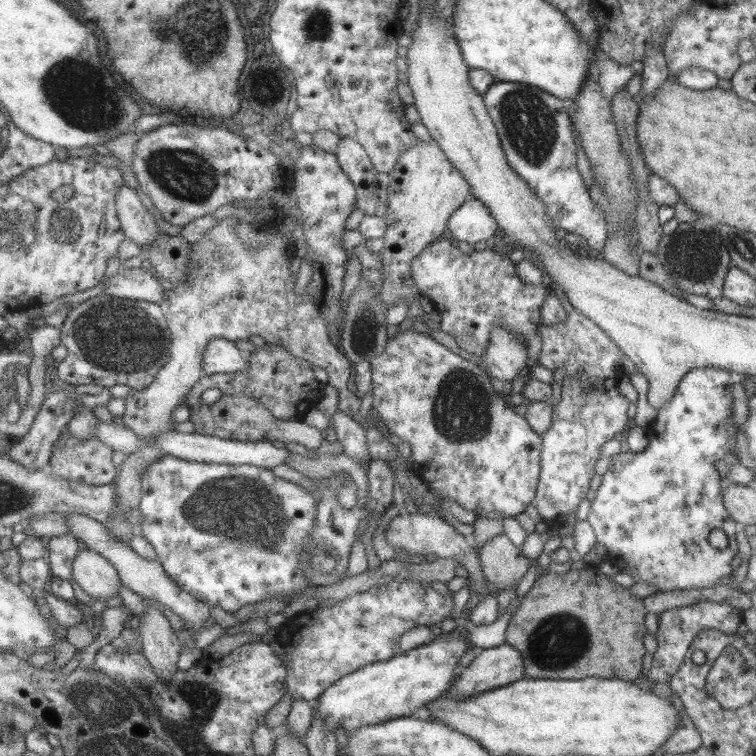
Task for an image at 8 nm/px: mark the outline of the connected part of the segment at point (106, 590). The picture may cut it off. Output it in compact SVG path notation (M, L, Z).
M87 547L79 548L73 557L72 579L85 594L105 602L115 601L121 584L107 559Z

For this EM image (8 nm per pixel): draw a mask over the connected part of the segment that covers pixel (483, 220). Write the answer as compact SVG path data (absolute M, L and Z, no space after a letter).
M471 197L451 213L446 227L450 230L452 238L472 245L491 238L495 234L497 223L489 215L485 205Z

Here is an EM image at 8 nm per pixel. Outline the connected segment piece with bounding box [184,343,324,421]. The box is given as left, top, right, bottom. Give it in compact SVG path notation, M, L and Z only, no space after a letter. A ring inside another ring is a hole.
M265 343L261 348L255 347L252 352L245 353L245 358L248 366L242 372L202 374L186 394L184 405L189 411L195 411L201 405L199 394L207 388L217 388L223 395L243 393L267 408L275 419L285 421L301 420L323 398L324 385L315 379L312 365L292 356L285 348Z

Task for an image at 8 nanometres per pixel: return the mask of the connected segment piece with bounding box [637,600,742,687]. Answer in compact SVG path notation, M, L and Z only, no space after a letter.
M707 600L662 611L658 614L658 627L654 634L656 649L652 654L651 667L639 676L638 684L645 687L650 682L669 681L683 662L687 648L689 648L691 640L695 640L698 631L715 628L723 634L732 635L737 632L737 626L740 622L742 622L742 611L731 606L731 604L727 604L727 602Z

